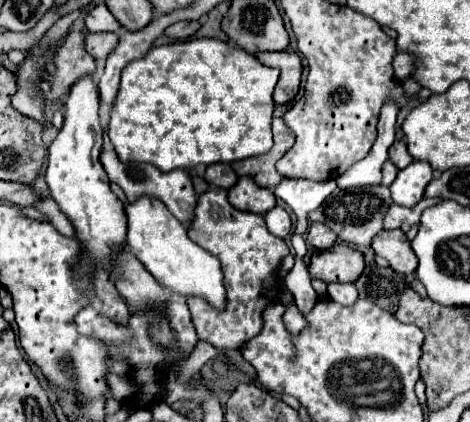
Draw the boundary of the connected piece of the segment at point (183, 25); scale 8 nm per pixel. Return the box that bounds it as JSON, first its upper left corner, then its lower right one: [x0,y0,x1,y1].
[164,21,200,39]

